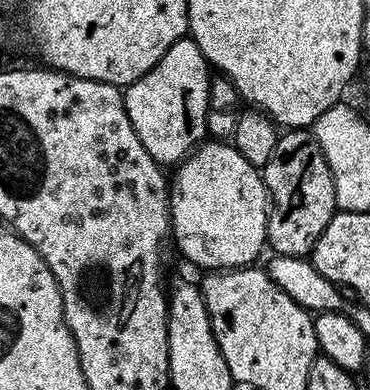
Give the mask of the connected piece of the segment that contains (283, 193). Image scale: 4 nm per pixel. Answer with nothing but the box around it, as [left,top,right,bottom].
[263,129,339,259]

